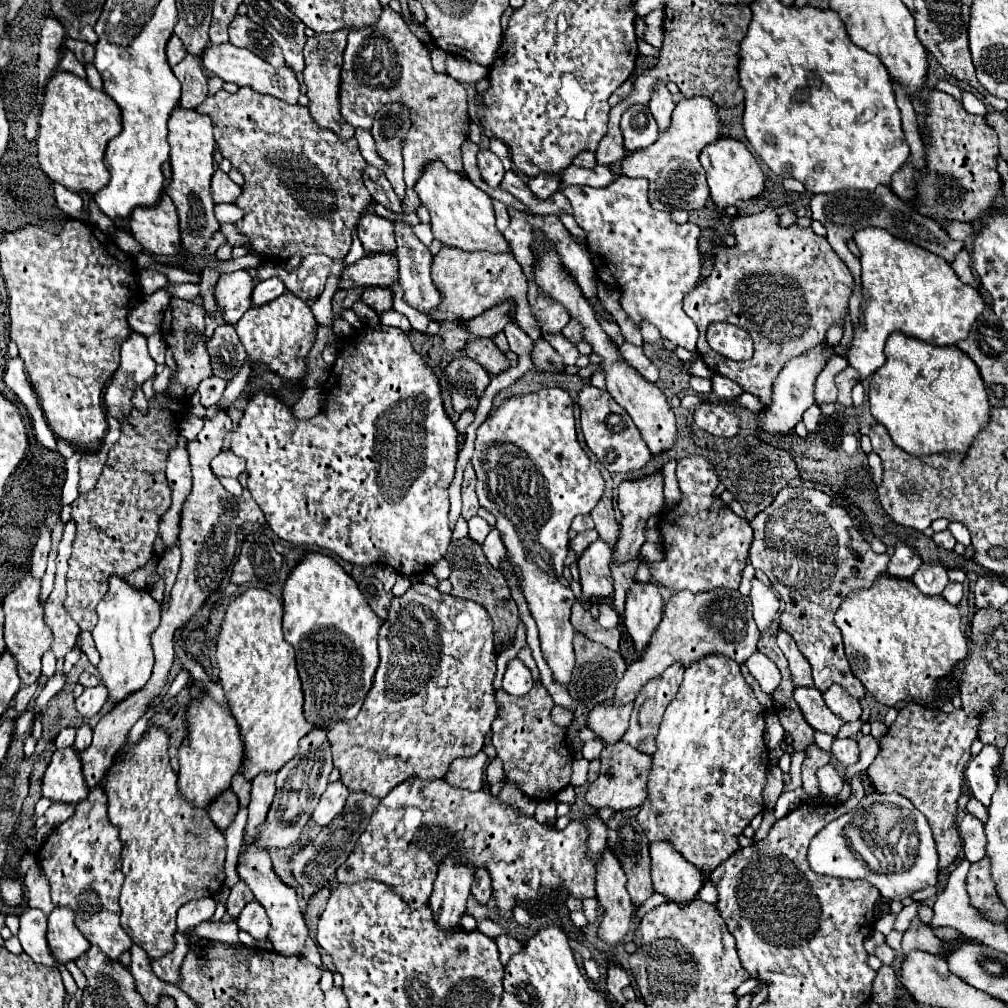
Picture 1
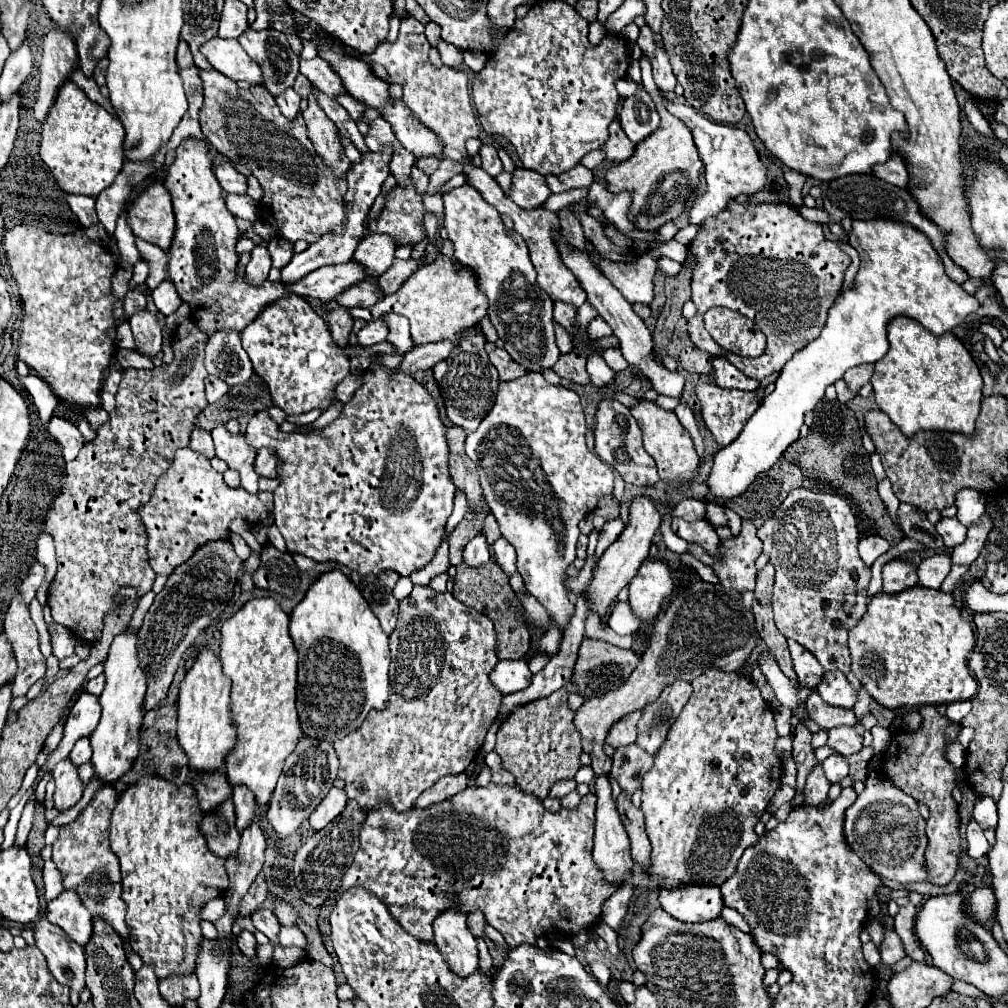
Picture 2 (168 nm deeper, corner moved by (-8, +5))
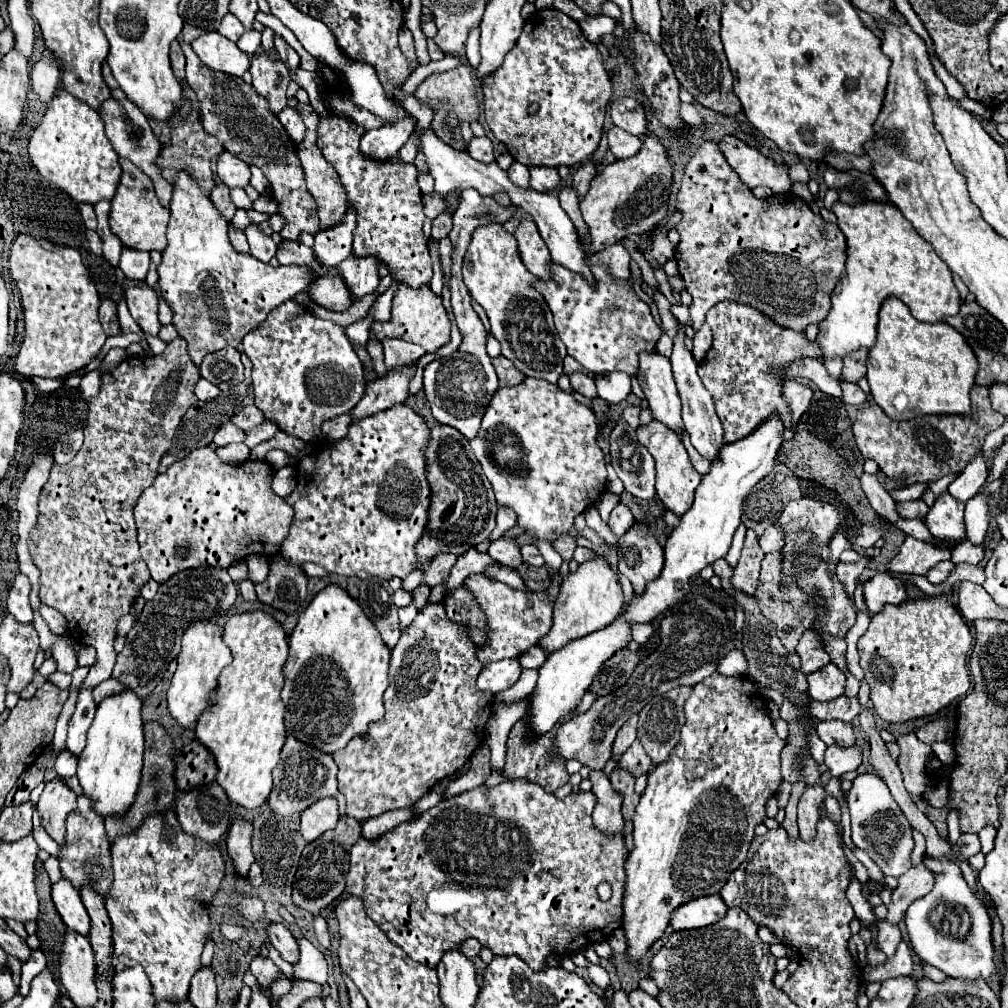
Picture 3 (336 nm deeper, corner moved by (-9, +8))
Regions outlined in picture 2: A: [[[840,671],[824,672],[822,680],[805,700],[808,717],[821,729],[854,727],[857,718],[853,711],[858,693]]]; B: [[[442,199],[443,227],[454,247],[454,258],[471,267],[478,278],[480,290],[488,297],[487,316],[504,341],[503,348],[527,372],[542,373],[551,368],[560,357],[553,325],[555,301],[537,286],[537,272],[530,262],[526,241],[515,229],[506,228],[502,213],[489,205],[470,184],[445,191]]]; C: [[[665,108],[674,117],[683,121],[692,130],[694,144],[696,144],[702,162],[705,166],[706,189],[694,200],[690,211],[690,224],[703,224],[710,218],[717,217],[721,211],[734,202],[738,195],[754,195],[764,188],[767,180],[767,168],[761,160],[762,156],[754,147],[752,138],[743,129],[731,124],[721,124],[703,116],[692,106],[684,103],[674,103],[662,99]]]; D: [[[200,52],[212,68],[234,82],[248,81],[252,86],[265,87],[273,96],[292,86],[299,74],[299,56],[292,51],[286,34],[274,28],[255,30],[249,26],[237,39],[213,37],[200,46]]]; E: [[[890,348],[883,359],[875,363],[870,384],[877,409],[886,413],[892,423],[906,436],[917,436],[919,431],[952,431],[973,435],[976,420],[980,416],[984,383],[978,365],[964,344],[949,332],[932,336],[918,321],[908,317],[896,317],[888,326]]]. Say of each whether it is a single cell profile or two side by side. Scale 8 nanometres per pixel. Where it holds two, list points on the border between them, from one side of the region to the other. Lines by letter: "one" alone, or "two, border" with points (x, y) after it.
A: two, border (815, 688), (819, 696), (829, 704), (851, 709)
B: one
C: one
D: two, border (237, 38), (239, 44), (261, 68), (263, 86)
E: one

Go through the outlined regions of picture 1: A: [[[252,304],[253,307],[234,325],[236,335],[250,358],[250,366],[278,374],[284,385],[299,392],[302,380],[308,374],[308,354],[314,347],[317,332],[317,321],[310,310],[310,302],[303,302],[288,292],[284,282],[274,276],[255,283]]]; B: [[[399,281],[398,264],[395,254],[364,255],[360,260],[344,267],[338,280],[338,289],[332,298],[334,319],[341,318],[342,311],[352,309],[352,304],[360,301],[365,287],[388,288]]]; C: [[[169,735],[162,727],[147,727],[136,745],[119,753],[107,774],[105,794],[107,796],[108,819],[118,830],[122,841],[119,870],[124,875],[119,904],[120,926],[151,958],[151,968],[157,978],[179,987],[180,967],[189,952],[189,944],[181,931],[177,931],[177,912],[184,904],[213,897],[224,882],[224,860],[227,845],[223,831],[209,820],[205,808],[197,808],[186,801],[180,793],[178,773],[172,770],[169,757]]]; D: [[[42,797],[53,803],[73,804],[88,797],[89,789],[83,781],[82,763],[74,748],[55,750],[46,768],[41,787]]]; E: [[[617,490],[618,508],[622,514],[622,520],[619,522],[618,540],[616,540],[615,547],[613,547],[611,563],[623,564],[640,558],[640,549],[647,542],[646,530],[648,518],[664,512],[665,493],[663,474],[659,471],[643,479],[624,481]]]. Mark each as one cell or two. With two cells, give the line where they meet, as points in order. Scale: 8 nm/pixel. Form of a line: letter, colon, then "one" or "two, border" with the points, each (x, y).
A: two, border (287, 291), (266, 303), (253, 306)
B: two, border (364, 287), (359, 285), (337, 290)
C: two, border (177, 931), (174, 934), (174, 946), (171, 950), (165, 955), (151, 960)
D: one
E: one

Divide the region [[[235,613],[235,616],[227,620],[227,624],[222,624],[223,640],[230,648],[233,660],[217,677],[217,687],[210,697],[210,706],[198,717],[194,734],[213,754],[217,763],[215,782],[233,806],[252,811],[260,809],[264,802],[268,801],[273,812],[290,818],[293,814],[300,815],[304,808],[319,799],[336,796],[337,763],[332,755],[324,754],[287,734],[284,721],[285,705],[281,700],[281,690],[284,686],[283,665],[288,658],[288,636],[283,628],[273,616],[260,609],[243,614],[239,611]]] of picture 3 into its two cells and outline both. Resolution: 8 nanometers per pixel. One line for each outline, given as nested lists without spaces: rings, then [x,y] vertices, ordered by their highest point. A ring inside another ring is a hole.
[[[265,611],[235,613],[227,624],[222,624],[223,640],[230,648],[233,660],[217,677],[210,706],[198,717],[194,734],[213,754],[217,763],[215,782],[232,805],[252,811],[260,809],[269,799],[273,769],[279,764],[281,748],[288,735],[284,721],[285,705],[281,700],[288,636]]]
[[[287,735],[281,748],[279,764],[273,769],[269,807],[284,818],[290,818],[293,814],[300,815],[304,808],[319,799],[334,798],[338,793],[337,771],[337,763],[332,755],[324,754]]]

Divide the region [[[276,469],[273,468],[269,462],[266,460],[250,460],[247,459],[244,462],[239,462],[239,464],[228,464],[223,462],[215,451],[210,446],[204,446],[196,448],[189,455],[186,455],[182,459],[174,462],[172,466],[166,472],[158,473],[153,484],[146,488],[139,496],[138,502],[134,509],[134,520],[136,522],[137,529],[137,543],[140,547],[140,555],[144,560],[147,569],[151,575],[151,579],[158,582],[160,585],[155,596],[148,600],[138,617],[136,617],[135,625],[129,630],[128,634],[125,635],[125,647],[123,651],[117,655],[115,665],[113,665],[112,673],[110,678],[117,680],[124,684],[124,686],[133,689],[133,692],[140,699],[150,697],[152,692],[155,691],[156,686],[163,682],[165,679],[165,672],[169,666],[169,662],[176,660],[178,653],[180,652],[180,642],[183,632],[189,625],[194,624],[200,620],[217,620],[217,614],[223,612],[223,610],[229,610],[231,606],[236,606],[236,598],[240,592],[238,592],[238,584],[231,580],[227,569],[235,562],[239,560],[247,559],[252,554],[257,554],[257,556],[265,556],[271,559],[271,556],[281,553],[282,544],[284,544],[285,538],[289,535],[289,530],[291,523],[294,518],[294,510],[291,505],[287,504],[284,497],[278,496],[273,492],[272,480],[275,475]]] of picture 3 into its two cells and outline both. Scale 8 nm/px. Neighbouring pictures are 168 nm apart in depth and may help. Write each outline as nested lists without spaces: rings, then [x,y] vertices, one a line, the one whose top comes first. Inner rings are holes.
[[[204,446],[174,462],[166,472],[158,473],[153,484],[139,496],[134,509],[137,543],[151,579],[161,585],[174,574],[192,568],[228,569],[252,554],[271,559],[271,556],[281,553],[294,510],[284,497],[273,492],[275,472],[276,469],[264,459],[228,464],[210,446]]]
[[[200,567],[174,574],[159,586],[155,596],[147,601],[143,612],[136,617],[135,625],[125,635],[125,647],[117,655],[110,678],[121,682],[129,689],[133,689],[133,692],[140,699],[150,697],[156,686],[165,679],[164,675],[170,664],[169,662],[176,660],[180,652],[181,636],[186,628],[200,620],[217,620],[218,617],[215,616],[219,612],[229,610],[231,606],[236,606],[235,600],[238,594],[240,595],[238,584],[231,580],[227,569]]]

